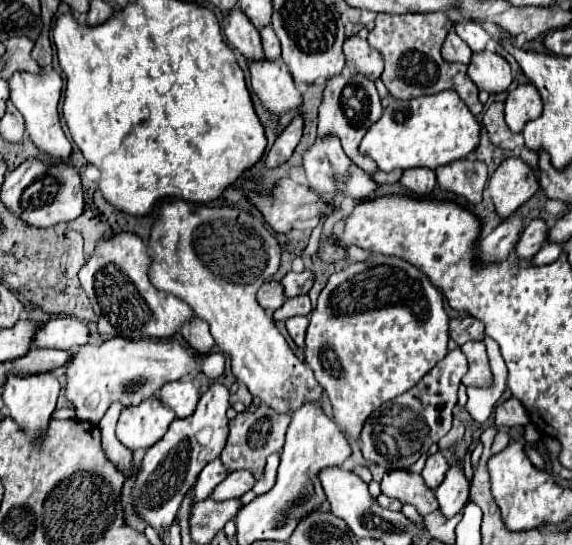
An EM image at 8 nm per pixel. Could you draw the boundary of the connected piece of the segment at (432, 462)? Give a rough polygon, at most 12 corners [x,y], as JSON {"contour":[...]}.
{"contour":[[438,451],[430,455],[422,477],[438,489],[448,471],[448,461]]}

